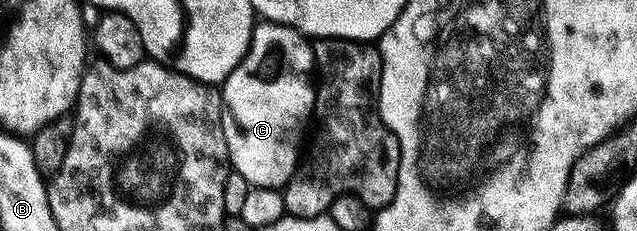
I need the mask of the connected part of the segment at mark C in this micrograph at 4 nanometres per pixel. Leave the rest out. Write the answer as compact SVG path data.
M262 22L254 29L254 37L250 40L250 49L246 52L246 57L238 63L236 70L232 70L232 74L228 74L228 78L222 81L220 85L224 105L222 110L222 125L224 126L224 138L228 142L228 156L233 171L240 173L250 183L251 188L266 187L281 190L294 177L294 172L300 163L298 147L302 144L302 131L306 128L306 119L309 116L311 119L312 113L314 112L314 98L316 95L316 88L312 83L312 73L314 71L314 50L311 41L307 37L297 32L295 28L289 28L283 24Z

